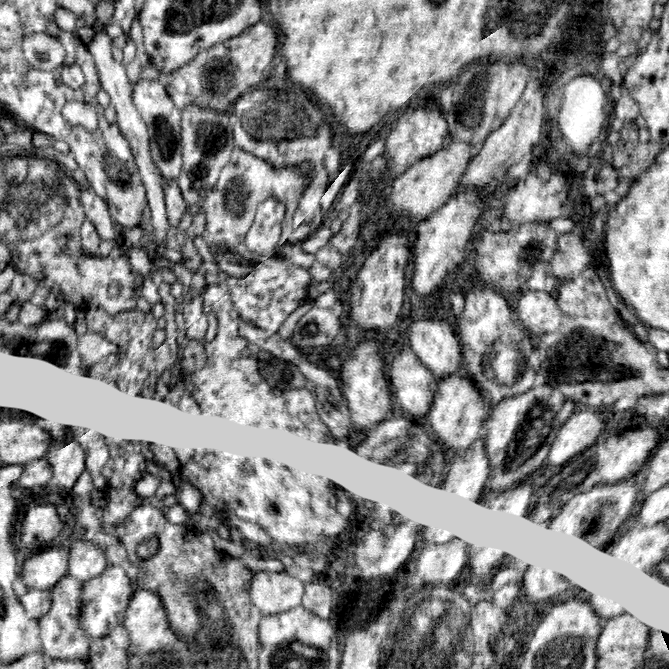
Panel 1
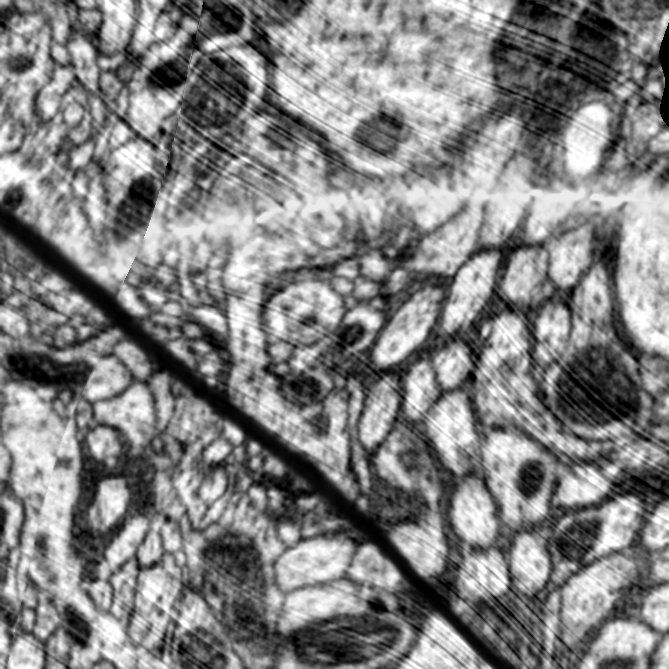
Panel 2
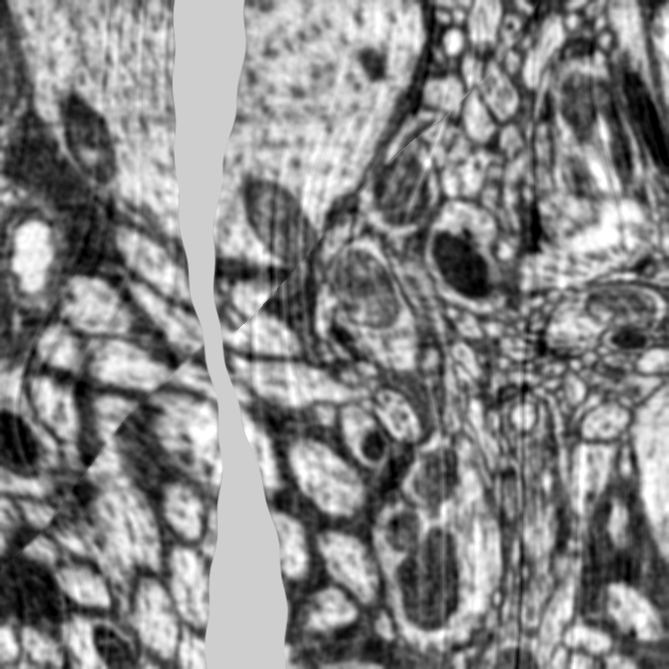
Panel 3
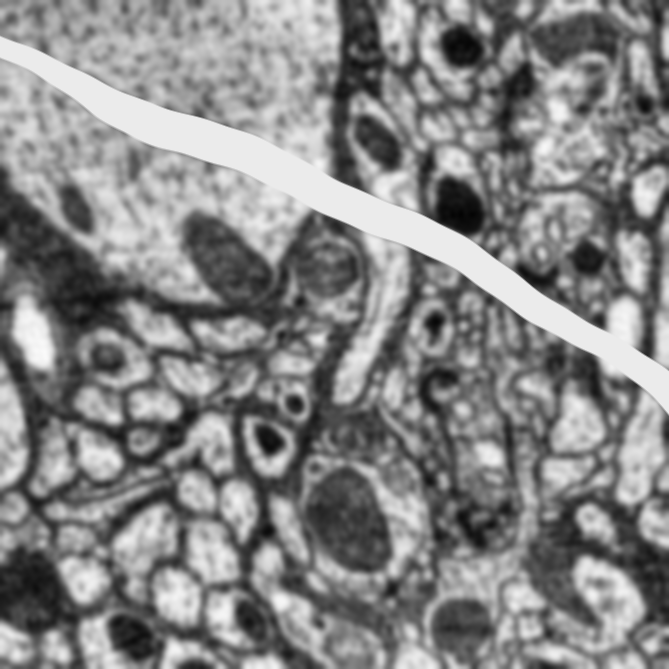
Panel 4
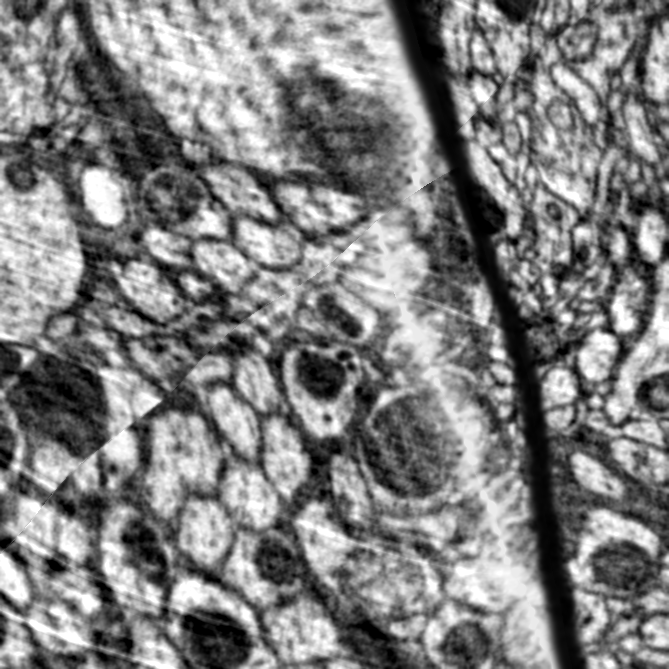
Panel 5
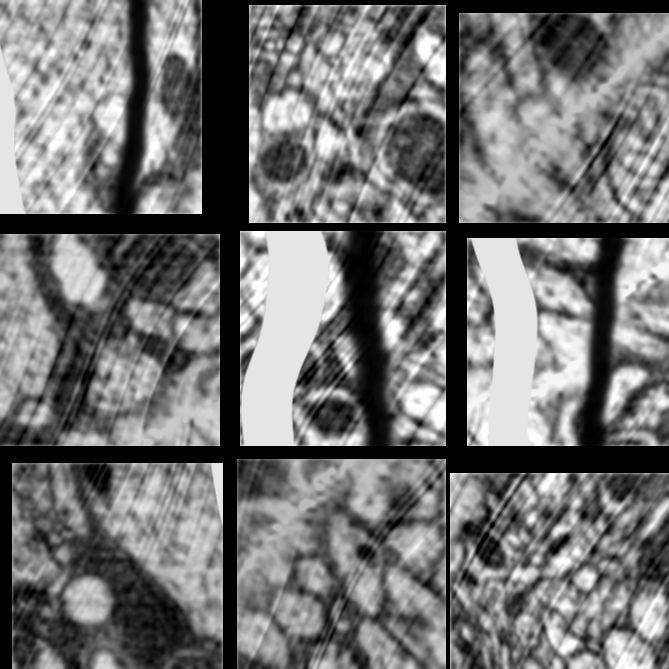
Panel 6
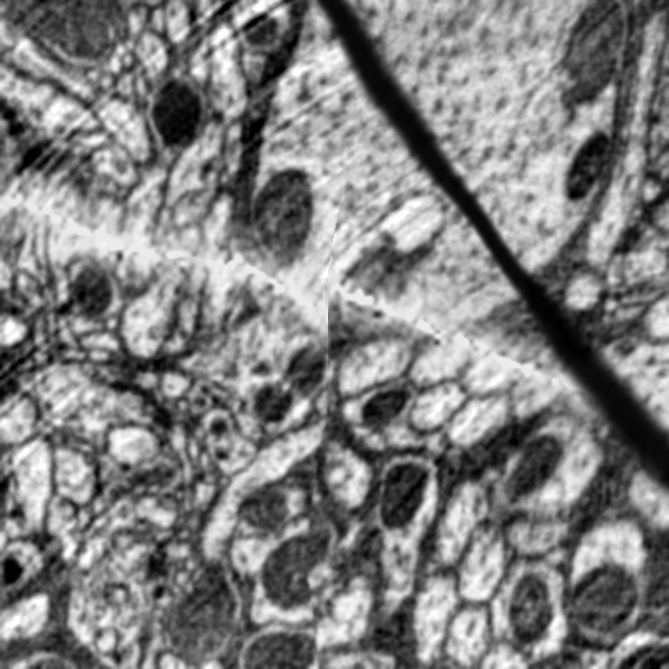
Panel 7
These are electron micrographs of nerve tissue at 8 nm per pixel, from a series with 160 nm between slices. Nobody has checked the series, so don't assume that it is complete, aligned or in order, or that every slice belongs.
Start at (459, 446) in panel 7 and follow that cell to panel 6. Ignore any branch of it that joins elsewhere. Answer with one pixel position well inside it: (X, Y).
(201, 335)

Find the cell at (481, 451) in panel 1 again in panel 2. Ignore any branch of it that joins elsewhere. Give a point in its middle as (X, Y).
(476, 513)

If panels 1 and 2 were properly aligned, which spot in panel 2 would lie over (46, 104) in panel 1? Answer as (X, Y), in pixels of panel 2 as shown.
(16, 181)

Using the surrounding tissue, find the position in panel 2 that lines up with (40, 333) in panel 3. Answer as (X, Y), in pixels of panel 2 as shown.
(568, 256)

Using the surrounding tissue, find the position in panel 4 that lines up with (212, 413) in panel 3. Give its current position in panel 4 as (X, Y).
(204, 387)

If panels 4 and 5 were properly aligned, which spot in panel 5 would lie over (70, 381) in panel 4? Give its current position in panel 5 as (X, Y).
(124, 209)

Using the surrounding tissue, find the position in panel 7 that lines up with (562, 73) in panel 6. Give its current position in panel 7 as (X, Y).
(178, 141)

